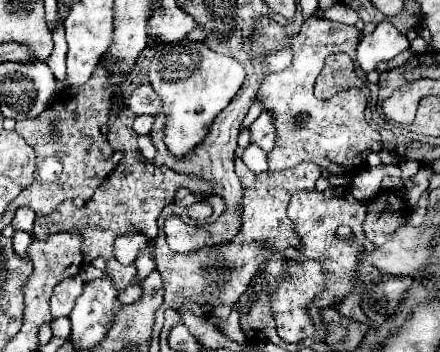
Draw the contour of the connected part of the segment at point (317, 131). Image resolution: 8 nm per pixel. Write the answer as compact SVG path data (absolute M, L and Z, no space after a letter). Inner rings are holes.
M307 18L301 26L301 32L293 36L291 50L293 62L281 72L265 72L265 78L259 86L257 100L263 106L263 112L271 112L277 128L275 148L269 152L269 170L285 170L285 166L295 166L303 160L315 162L329 174L351 172L357 164L365 160L369 152L381 150L381 136L365 120L367 98L359 90L339 92L331 100L319 100L313 94L315 78L319 76L323 62L329 54L345 52L354 61L356 74L366 81L371 92L372 105L378 101L378 84L369 83L366 73L356 62L357 28L345 26L341 22L331 22L323 18Z

